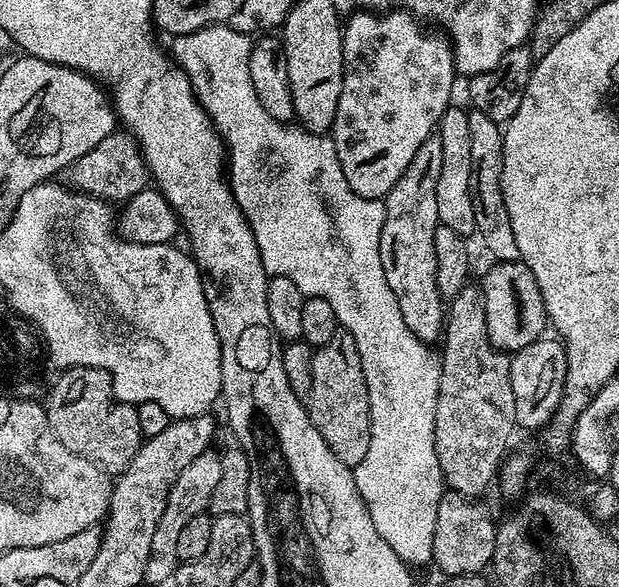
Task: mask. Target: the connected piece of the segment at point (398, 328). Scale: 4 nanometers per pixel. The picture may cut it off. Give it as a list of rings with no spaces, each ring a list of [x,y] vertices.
[[[204,26],[201,30],[187,32],[186,34],[176,35],[172,39],[173,50],[171,57],[181,71],[189,78],[189,83],[193,85],[193,93],[197,95],[201,102],[201,107],[209,114],[209,119],[213,121],[213,126],[221,136],[221,141],[227,147],[227,181],[233,191],[233,198],[236,199],[241,211],[249,221],[255,242],[259,248],[259,256],[263,260],[263,268],[270,278],[287,276],[303,292],[306,298],[322,298],[335,308],[335,316],[340,329],[345,330],[353,337],[355,344],[359,348],[361,357],[361,371],[367,384],[367,396],[369,397],[369,415],[371,416],[371,444],[367,448],[367,456],[359,465],[352,467],[353,479],[367,504],[367,512],[371,512],[371,521],[375,523],[375,528],[391,548],[404,560],[405,565],[410,568],[416,566],[429,566],[433,560],[433,537],[435,536],[435,512],[439,508],[439,500],[443,491],[446,489],[444,478],[441,477],[439,468],[439,456],[435,452],[435,404],[439,396],[439,380],[441,379],[441,359],[438,351],[430,343],[420,342],[403,324],[403,312],[399,312],[399,300],[395,300],[395,292],[391,292],[391,284],[387,284],[387,276],[383,276],[383,260],[379,260],[379,236],[383,232],[383,220],[385,219],[385,203],[376,198],[364,198],[359,196],[347,184],[347,176],[343,176],[343,164],[339,164],[339,152],[335,152],[335,144],[328,133],[311,134],[308,130],[297,124],[286,124],[275,120],[259,104],[259,96],[255,96],[255,84],[251,84],[251,52],[255,42],[250,35],[233,30],[229,26]]]

